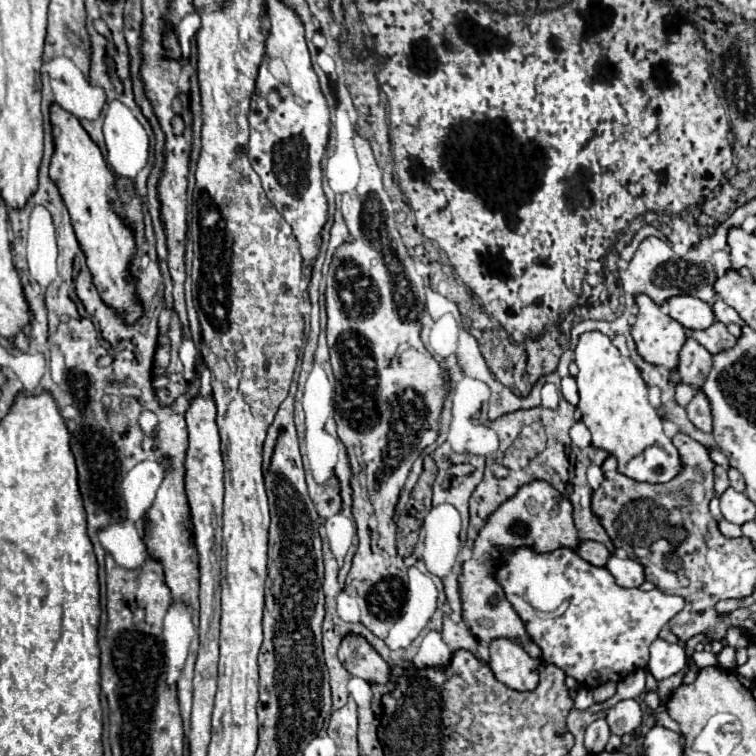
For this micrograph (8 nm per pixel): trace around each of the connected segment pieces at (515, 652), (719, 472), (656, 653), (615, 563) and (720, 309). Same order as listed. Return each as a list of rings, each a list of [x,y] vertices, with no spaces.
[[[495,638],[489,642],[489,668],[495,678],[513,690],[533,690],[537,686],[537,664],[519,644],[509,638]]]
[[[715,466],[715,492],[721,494],[721,492],[725,492],[725,488],[729,488],[727,470],[721,466]]]
[[[657,638],[651,644],[651,658],[647,666],[649,672],[655,676],[655,680],[669,678],[685,668],[685,650],[679,644],[671,644]]]
[[[609,556],[607,560],[607,566],[605,566],[615,582],[623,588],[637,588],[639,584],[645,582],[645,576],[643,576],[643,568],[637,560],[631,560],[631,558],[617,558],[617,556]]]
[[[715,300],[715,304],[713,304],[711,308],[713,308],[715,318],[721,320],[723,324],[731,324],[731,322],[735,322],[735,324],[739,324],[739,326],[745,326],[745,322],[737,316],[737,312],[733,312],[733,308],[729,308],[723,300]]]

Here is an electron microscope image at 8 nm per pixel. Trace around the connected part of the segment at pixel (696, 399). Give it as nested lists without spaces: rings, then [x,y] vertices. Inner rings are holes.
[[[697,392],[685,410],[687,410],[689,420],[695,424],[695,428],[699,428],[703,432],[711,432],[711,428],[713,428],[711,426],[711,406],[703,392]]]

